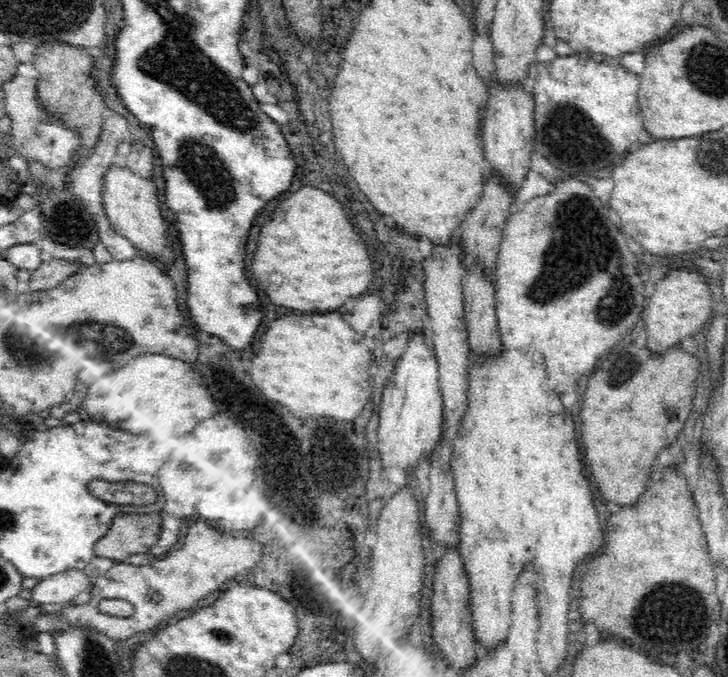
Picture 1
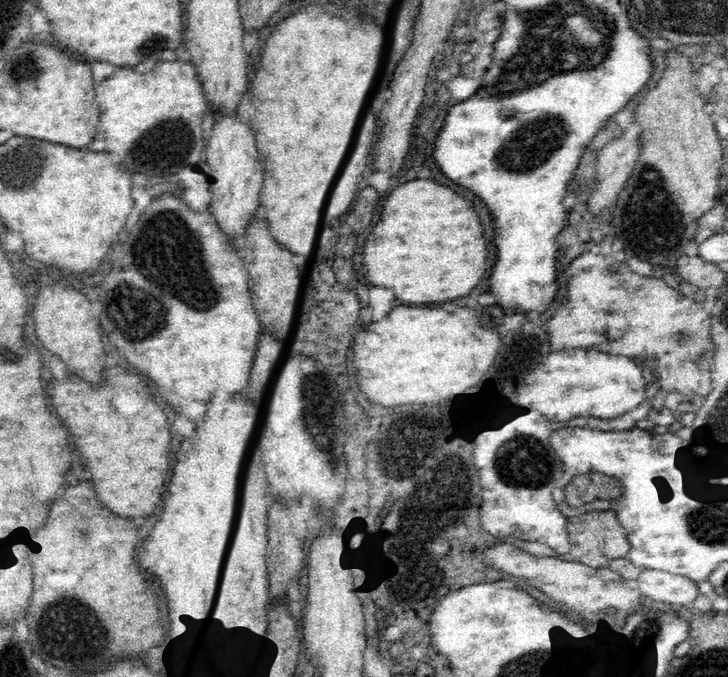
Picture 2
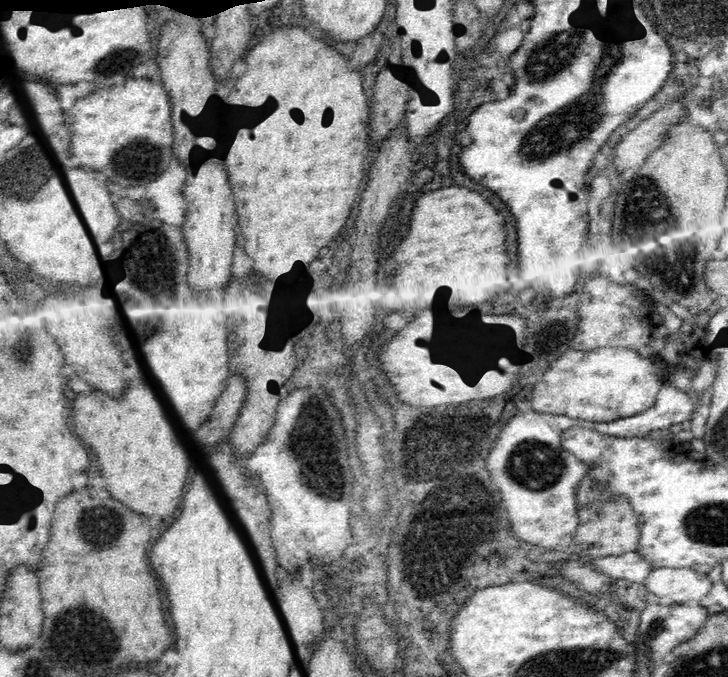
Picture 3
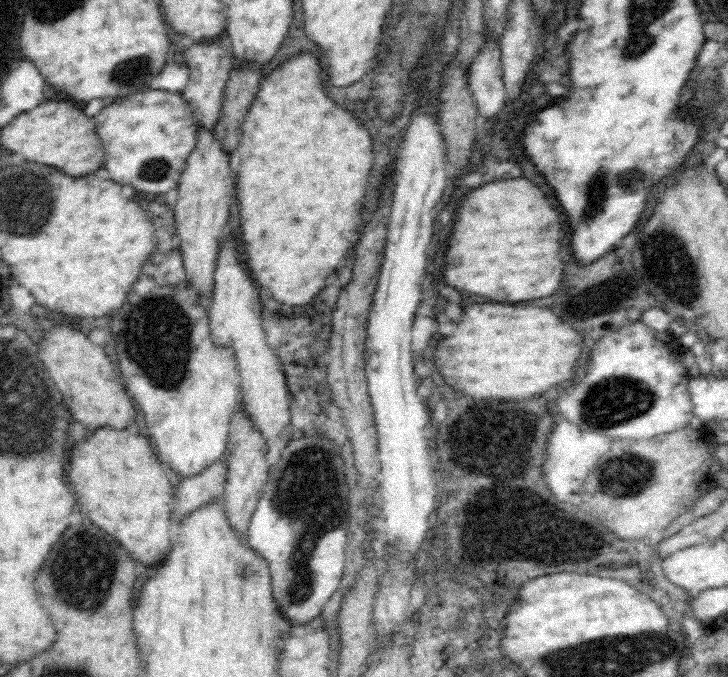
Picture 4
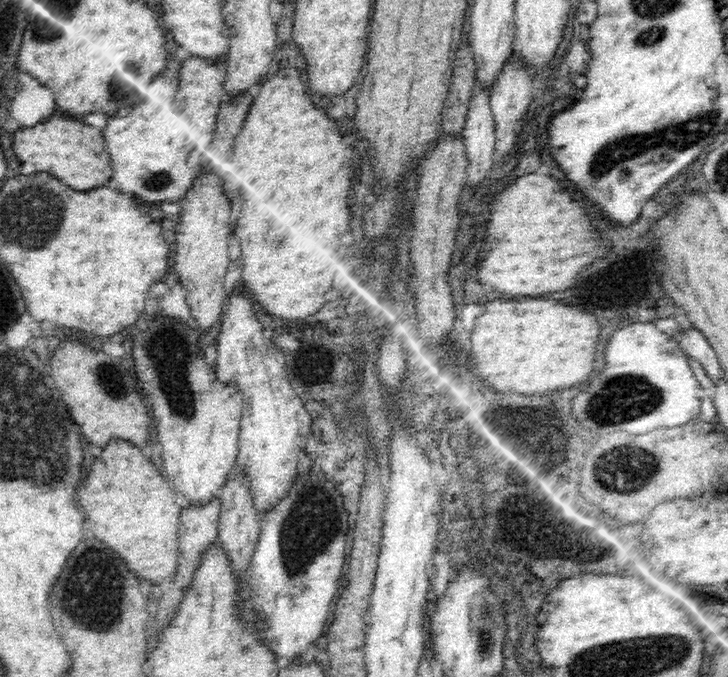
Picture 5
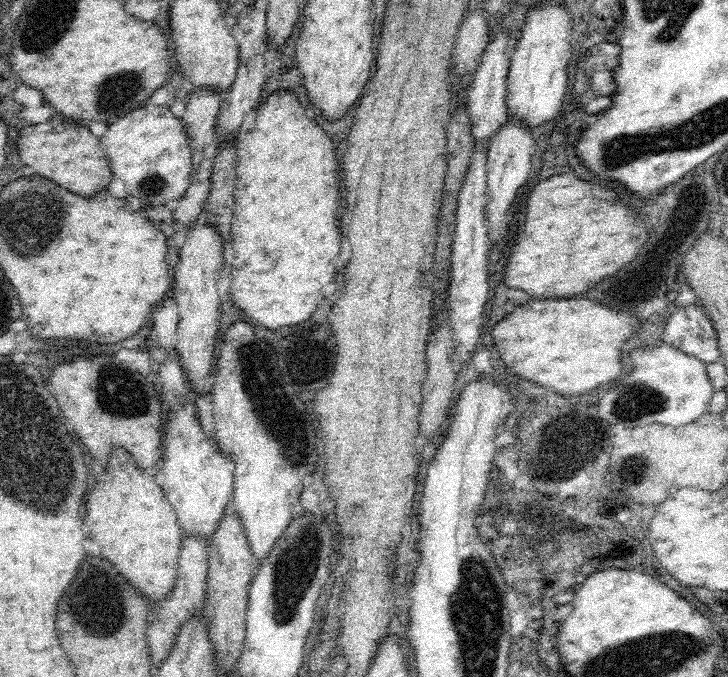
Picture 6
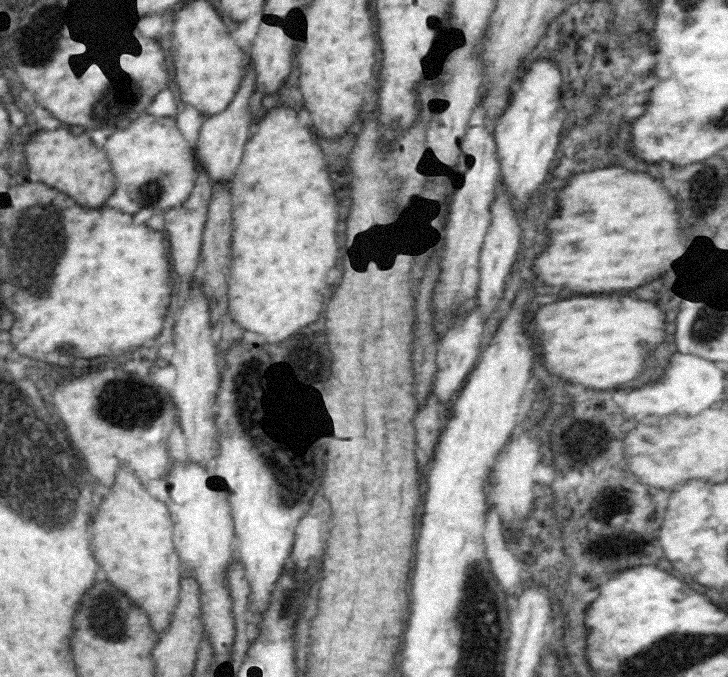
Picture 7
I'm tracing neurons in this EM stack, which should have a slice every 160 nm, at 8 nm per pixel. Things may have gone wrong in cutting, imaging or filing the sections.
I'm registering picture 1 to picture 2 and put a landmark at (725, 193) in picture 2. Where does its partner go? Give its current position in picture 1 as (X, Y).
(1, 198)

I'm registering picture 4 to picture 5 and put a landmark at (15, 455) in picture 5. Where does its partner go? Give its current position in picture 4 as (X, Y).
(11, 451)

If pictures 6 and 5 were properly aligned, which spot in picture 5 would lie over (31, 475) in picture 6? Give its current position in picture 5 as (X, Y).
(35, 479)

